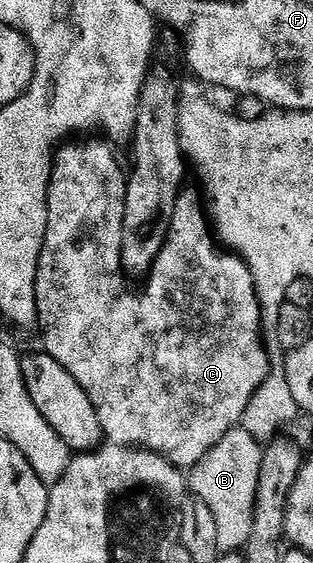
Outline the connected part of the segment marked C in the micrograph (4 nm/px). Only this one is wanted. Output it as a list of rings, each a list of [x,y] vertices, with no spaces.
[[[83,137],[78,141],[64,142],[53,159],[51,184],[47,186],[47,232],[35,278],[35,296],[39,310],[37,327],[38,330],[43,330],[42,350],[49,357],[53,357],[57,365],[65,365],[65,369],[73,373],[77,385],[85,389],[89,401],[93,401],[93,409],[97,409],[97,421],[101,421],[104,436],[110,442],[122,447],[142,447],[144,451],[152,451],[165,457],[174,467],[192,469],[227,433],[242,424],[245,409],[249,409],[249,401],[253,401],[253,395],[257,393],[257,389],[261,389],[265,377],[271,372],[271,357],[267,354],[265,346],[263,314],[259,308],[255,278],[243,259],[217,246],[208,212],[201,202],[200,192],[183,189],[180,190],[179,199],[175,202],[171,229],[167,233],[167,243],[163,247],[163,253],[152,265],[151,274],[146,276],[144,283],[147,284],[144,285],[143,291],[134,291],[127,284],[129,279],[121,261],[123,206],[127,192],[125,167],[115,160],[114,149],[116,148],[110,142],[95,138],[99,137]]]

